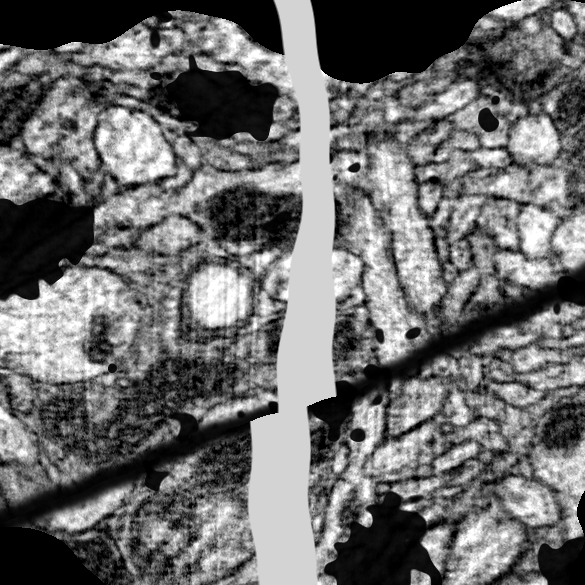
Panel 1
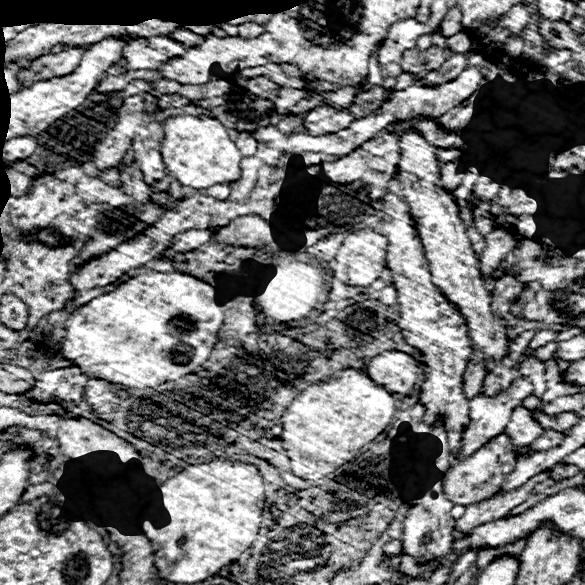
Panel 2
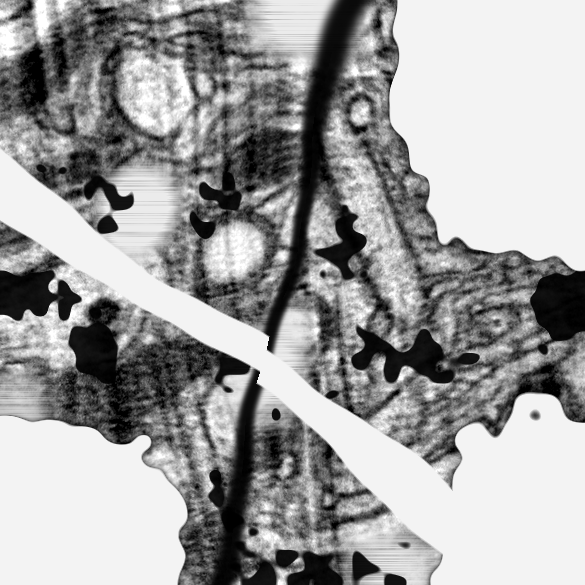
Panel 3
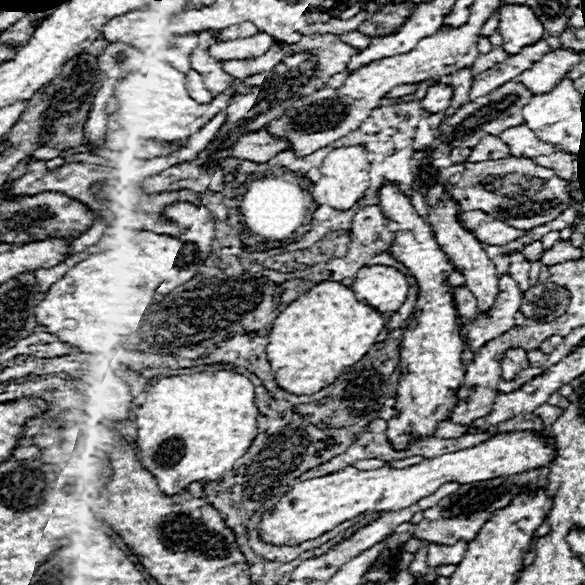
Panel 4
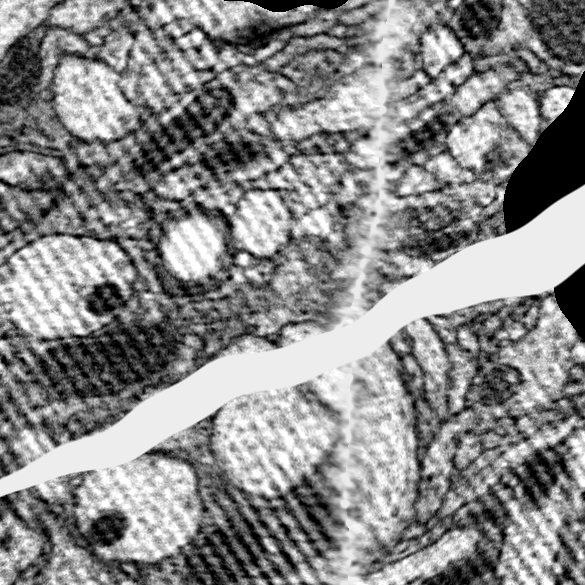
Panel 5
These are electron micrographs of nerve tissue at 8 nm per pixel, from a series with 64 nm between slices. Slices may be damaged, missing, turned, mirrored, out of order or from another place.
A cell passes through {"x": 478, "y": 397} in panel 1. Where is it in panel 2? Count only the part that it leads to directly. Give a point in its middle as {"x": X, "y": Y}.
{"x": 561, "y": 423}

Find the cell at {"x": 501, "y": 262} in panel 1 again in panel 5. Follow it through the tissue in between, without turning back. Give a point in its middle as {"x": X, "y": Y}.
{"x": 446, "y": 168}

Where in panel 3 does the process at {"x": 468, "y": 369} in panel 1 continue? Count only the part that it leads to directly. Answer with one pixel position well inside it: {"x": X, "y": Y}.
{"x": 444, "y": 316}

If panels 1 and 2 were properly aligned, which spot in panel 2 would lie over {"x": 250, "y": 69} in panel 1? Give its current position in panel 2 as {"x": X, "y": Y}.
{"x": 309, "y": 67}

